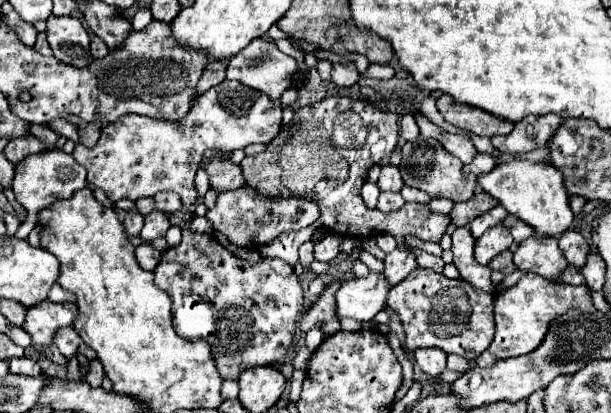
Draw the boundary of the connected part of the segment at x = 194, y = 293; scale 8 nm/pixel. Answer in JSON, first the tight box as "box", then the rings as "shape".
{"box":[154,230,302,380],"shape":[[[184,230],[182,242],[174,248],[168,248],[162,254],[160,264],[154,270],[156,284],[168,292],[172,298],[172,314],[176,334],[196,342],[208,340],[212,346],[212,356],[216,360],[216,368],[224,380],[234,380],[240,372],[266,366],[270,362],[282,362],[288,346],[294,338],[294,326],[302,314],[302,286],[294,268],[278,258],[260,258],[258,262],[248,262],[236,258],[222,244],[218,244],[208,234]]]}

